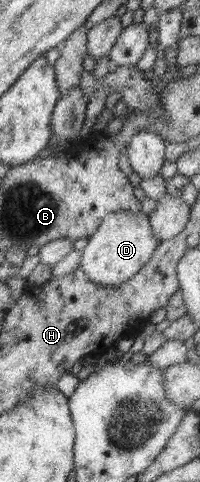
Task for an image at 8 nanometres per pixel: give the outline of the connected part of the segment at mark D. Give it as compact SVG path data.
M118 210L105 215L98 229L88 238L79 268L94 283L114 287L135 276L150 261L159 242L152 231L149 214Z

